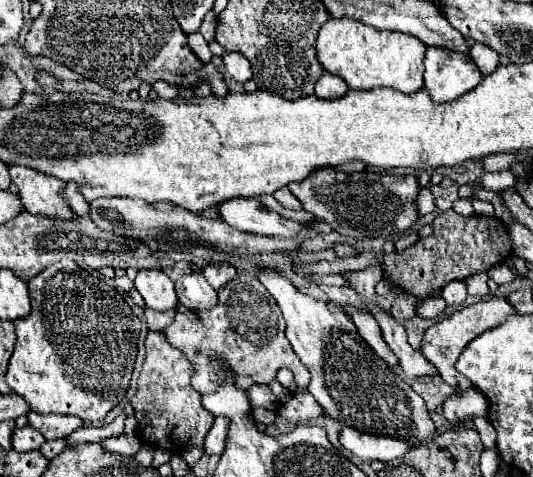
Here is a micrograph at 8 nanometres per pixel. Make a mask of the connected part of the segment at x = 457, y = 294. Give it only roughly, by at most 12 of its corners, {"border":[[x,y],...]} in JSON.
{"border":[[463,280],[447,284],[441,298],[447,306],[461,306],[467,298]]}

